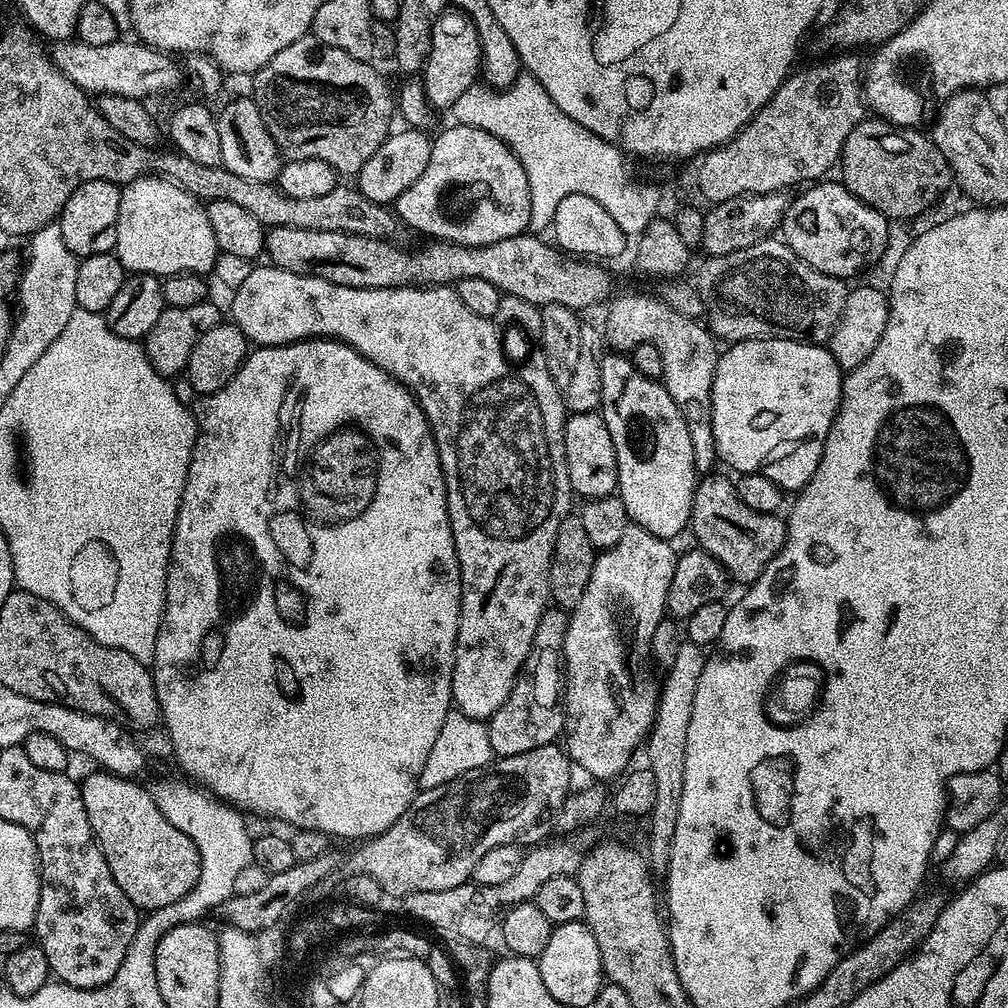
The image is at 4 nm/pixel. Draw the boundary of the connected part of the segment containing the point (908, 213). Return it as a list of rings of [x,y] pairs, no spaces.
[[[865,118],[850,130],[850,138],[846,138],[840,151],[839,172],[839,179],[850,194],[892,222],[922,215],[954,180],[942,150],[925,133],[923,136],[916,128],[899,129],[879,118]]]

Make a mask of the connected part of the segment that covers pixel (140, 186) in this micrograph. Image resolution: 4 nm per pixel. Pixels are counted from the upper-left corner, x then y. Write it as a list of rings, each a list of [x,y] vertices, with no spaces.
[[[139,176],[123,185],[114,231],[114,251],[128,274],[161,278],[179,272],[208,274],[216,264],[218,249],[214,230],[210,230],[207,207],[160,176]]]

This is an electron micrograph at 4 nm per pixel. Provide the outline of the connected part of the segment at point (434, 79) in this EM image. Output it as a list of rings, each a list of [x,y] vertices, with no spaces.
[[[445,10],[432,22],[432,41],[430,54],[424,64],[422,83],[428,103],[433,109],[450,110],[466,90],[477,83],[480,76],[480,43],[478,30],[465,12]]]

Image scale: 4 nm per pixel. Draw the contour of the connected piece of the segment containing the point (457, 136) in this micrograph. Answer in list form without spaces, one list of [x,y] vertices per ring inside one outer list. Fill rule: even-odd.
[[[453,123],[451,127],[432,140],[430,162],[426,162],[422,178],[418,178],[418,182],[414,182],[414,186],[410,186],[410,190],[403,192],[394,202],[395,215],[414,231],[428,236],[424,238],[464,244],[467,248],[502,242],[502,238],[521,235],[530,222],[530,182],[522,162],[518,162],[507,144],[486,130],[458,123]]]

